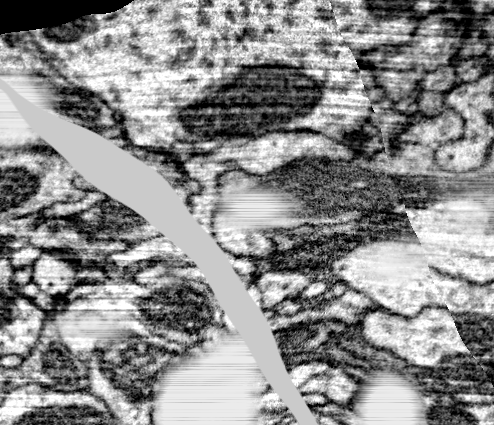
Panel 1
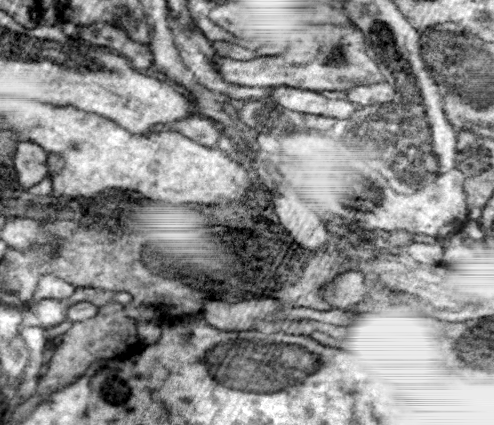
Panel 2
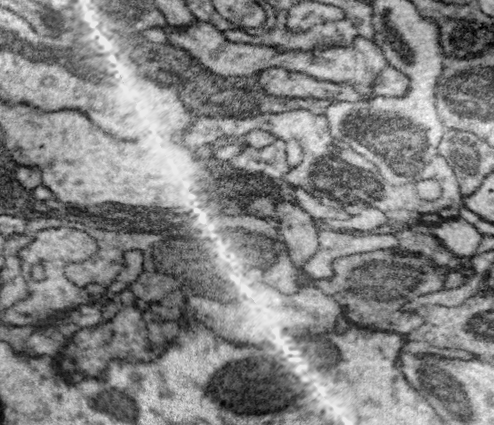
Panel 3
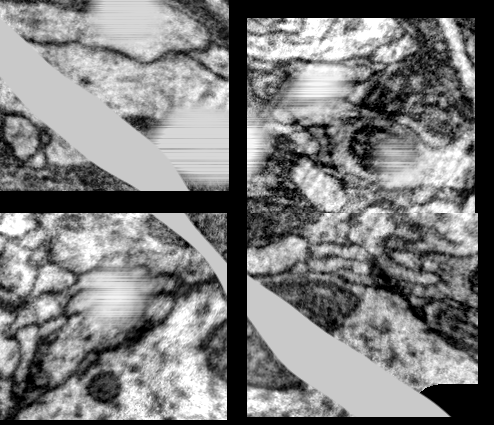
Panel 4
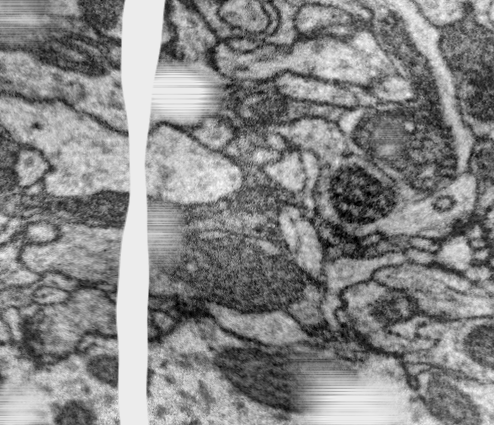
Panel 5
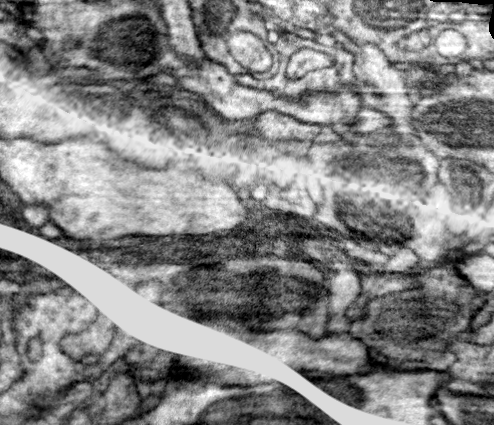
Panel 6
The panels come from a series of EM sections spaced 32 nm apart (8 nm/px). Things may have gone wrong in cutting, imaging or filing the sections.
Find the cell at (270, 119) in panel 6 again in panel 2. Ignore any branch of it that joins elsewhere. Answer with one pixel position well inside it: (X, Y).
(297, 100)

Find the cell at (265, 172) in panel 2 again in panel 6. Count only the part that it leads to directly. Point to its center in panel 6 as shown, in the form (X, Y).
(344, 288)

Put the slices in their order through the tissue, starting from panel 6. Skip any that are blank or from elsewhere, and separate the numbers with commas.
6, 3, 1, 5, 4, 2

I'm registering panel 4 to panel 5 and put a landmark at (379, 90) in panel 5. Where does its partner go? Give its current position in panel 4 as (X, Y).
(388, 55)

